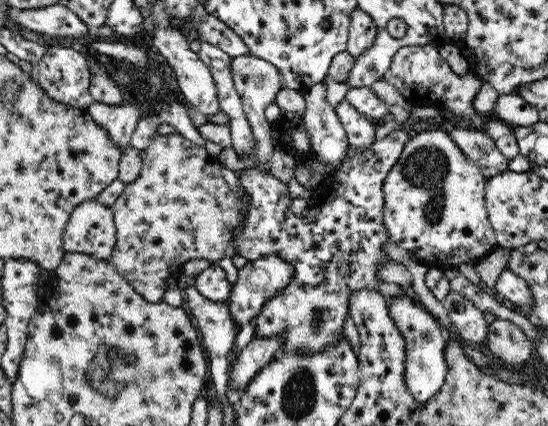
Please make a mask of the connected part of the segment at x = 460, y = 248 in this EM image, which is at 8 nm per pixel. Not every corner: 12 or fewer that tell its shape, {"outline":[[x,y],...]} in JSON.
{"outline":[[450,132],[388,171],[395,246],[442,273],[498,249],[488,179]]}

